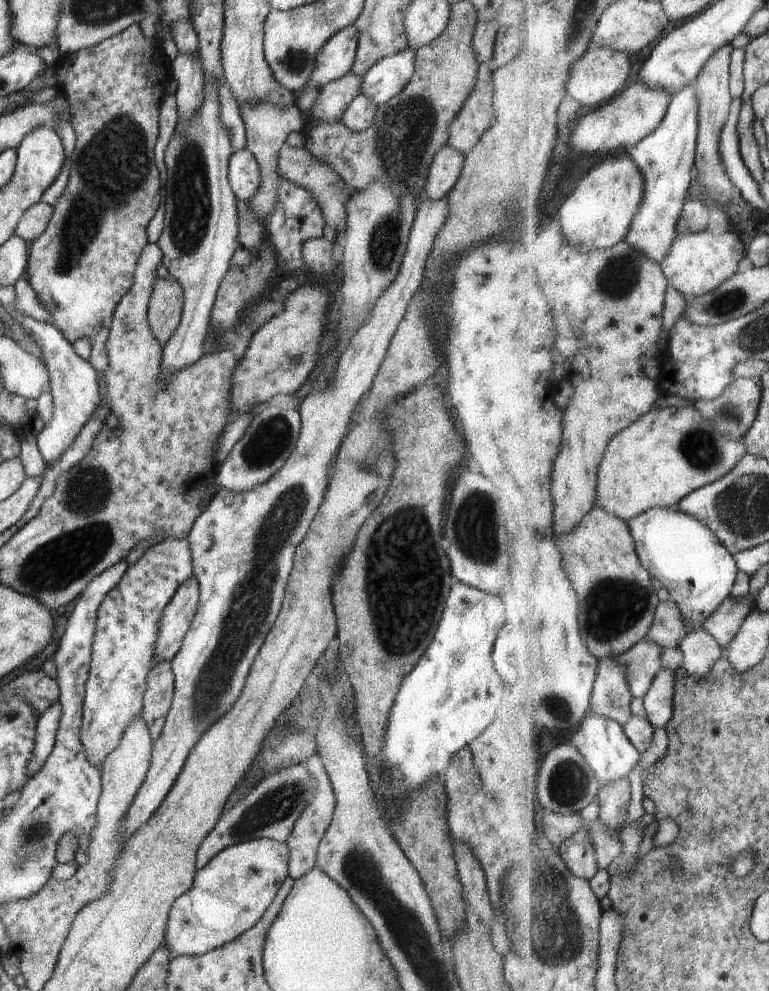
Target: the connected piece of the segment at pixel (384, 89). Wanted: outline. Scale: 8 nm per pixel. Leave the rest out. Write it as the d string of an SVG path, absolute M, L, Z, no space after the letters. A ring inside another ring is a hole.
M406 47L394 56L379 60L362 76L360 94L370 98L376 106L394 98L414 76L414 52Z

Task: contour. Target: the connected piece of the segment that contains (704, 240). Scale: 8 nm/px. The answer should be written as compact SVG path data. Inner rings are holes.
M712 230L702 232L702 234L681 234L678 242L674 244L674 250L666 260L662 262L670 282L690 298L700 298L716 292L732 280L741 271L745 257L744 244L740 236L734 233L714 234Z

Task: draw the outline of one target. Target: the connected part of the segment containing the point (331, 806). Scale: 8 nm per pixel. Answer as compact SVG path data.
M314 753L310 758L306 758L305 762L308 774L316 784L316 790L314 790L314 798L307 802L308 806L298 816L298 820L296 820L296 824L292 828L292 834L285 842L289 848L288 876L294 880L304 876L316 867L318 845L322 840L322 836L324 836L324 832L332 824L332 817L336 808L336 797L328 773L324 768L324 764L322 764L322 759L317 753Z

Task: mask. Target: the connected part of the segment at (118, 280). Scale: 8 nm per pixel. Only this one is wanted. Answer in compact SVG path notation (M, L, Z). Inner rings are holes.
M138 24L130 25L126 30L123 30L117 35L113 35L102 42L94 45L86 50L78 50L72 54L66 54L64 58L58 58L54 65L54 74L56 74L57 90L66 96L66 100L70 102L70 118L72 128L76 134L76 148L70 156L70 176L62 193L58 199L58 204L53 207L53 215L50 219L48 228L42 233L42 236L34 239L28 244L29 261L25 276L30 282L30 286L34 288L40 304L50 312L52 316L52 325L54 325L70 342L74 344L79 338L90 338L92 344L92 352L90 362L99 372L104 372L108 368L108 356L106 354L106 341L110 330L111 318L118 304L118 301L130 290L134 280L134 269L138 262L138 257L142 249L147 243L146 228L151 218L154 218L158 206L162 205L164 195L163 180L160 179L159 170L157 169L154 159L154 148L159 137L159 114L160 103L163 96L166 94L166 86L173 79L173 64L161 52L161 45L156 43L156 40L145 38Z

